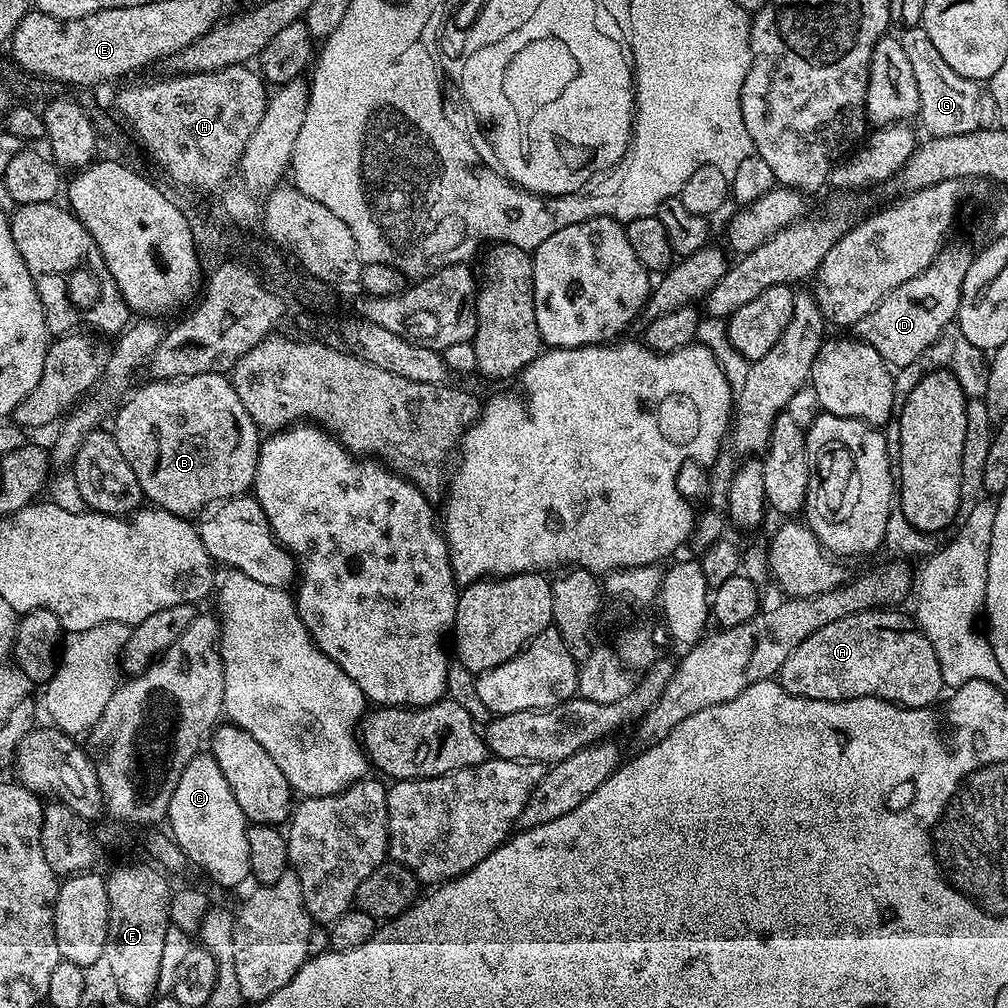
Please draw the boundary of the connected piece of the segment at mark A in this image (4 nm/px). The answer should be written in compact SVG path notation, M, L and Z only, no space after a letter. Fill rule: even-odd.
M869 610L859 612L846 618L838 618L838 622L830 622L830 626L822 626L822 630L814 630L782 662L778 679L780 685L790 694L798 698L814 698L815 700L853 700L873 696L879 700L889 700L901 708L930 708L941 699L940 691L946 685L942 678L942 670L938 666L938 658L934 654L934 646L920 631L915 619L904 610Z

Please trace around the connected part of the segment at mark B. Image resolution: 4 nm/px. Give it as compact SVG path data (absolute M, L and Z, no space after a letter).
M207 372L181 380L149 379L147 383L121 406L114 427L118 450L130 462L130 470L134 470L145 497L157 508L192 518L195 512L203 513L217 502L245 495L256 483L262 432L246 414L246 406L242 406L231 379L218 372Z

